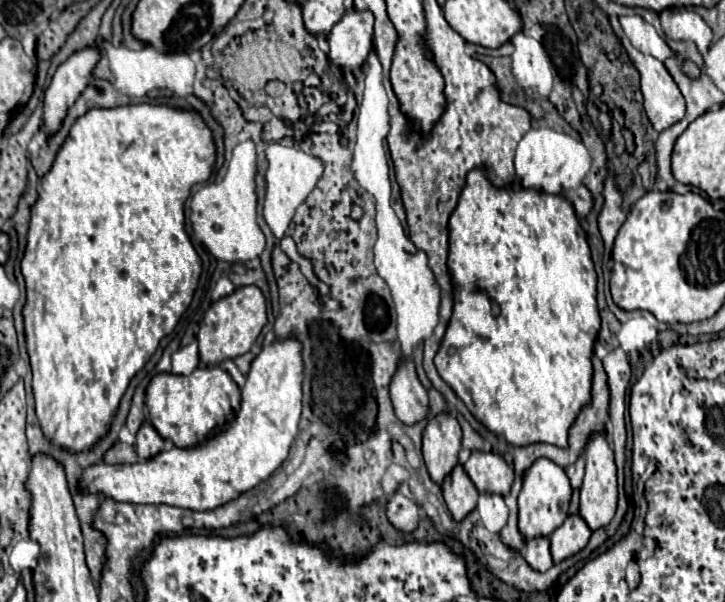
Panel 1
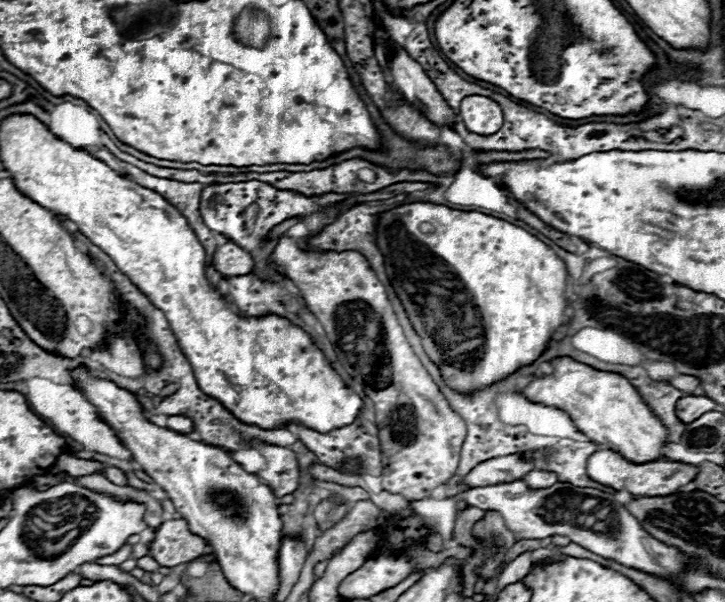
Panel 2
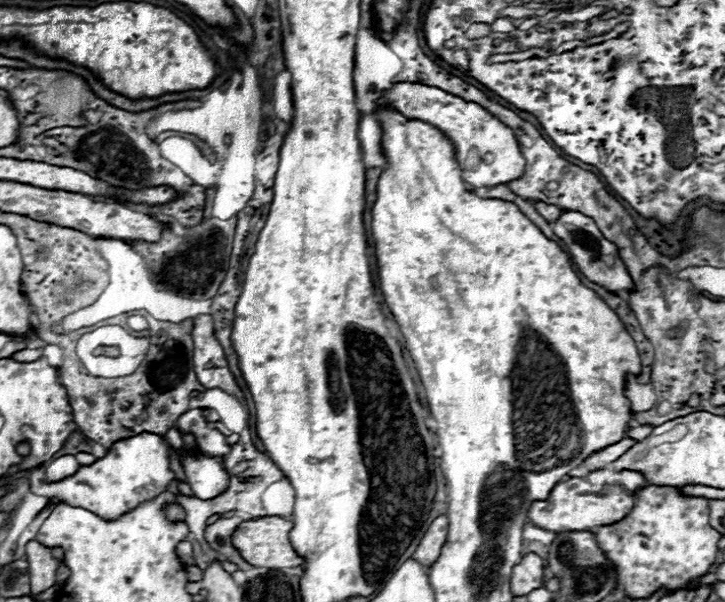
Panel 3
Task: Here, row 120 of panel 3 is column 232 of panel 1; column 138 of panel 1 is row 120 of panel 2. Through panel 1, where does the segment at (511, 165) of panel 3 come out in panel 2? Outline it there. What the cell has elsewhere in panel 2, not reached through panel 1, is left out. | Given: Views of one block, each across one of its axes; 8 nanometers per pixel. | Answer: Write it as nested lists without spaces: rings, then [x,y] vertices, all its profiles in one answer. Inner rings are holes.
[[[478,94],[466,96],[460,102],[458,116],[470,132],[482,134],[482,136],[490,136],[498,132],[504,122],[502,108],[492,98],[478,96]]]

